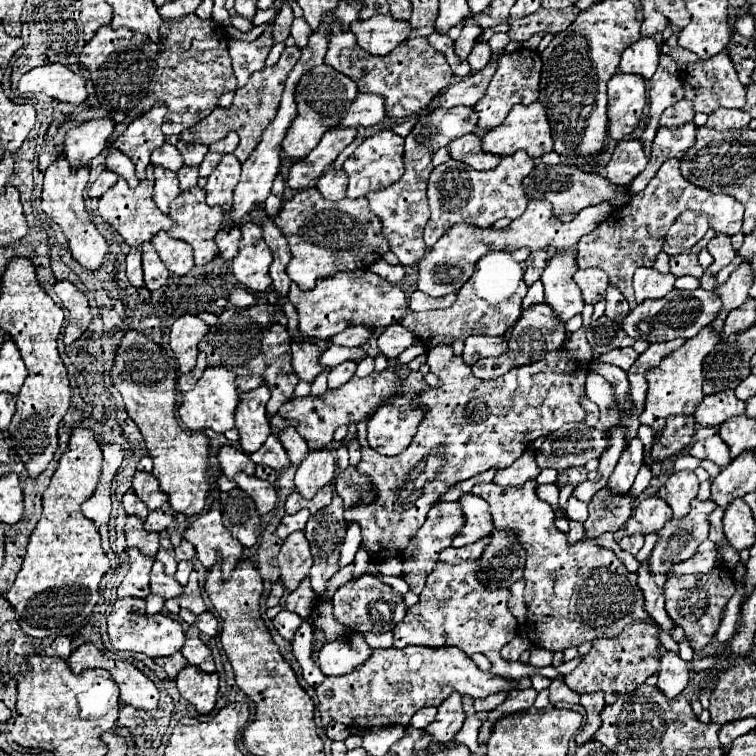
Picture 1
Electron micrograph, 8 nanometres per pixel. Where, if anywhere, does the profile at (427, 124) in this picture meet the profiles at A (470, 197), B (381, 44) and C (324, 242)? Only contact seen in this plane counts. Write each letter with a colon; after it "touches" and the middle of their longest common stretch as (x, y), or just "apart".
A: touches (428, 208)
B: apart
C: touches (381, 223)

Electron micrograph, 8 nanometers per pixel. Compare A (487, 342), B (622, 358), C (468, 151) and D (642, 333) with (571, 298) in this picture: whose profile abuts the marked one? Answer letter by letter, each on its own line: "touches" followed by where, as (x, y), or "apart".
A: apart
B: apart
C: apart
D: apart

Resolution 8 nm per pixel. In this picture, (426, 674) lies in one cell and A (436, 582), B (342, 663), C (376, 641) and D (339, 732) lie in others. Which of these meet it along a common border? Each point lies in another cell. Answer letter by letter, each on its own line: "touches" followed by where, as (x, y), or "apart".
A: touches (433, 647)
B: touches (354, 669)
C: touches (382, 648)
D: touches (338, 723)

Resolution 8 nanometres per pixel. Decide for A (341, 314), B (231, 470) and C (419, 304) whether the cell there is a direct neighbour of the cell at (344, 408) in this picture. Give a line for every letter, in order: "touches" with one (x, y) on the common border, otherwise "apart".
A: apart
B: apart
C: apart

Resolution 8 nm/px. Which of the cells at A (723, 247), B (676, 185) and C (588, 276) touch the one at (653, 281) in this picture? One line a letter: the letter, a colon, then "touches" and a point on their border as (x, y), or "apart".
A: apart
B: touches (632, 281)
C: apart

